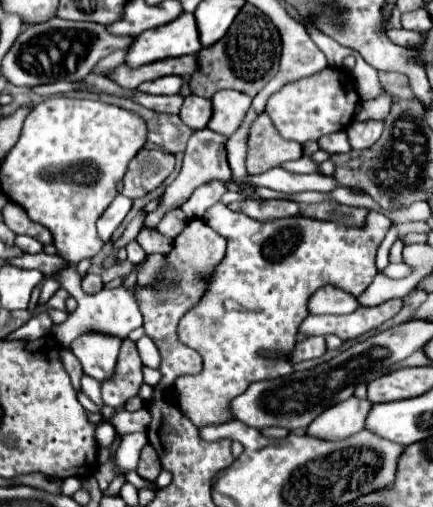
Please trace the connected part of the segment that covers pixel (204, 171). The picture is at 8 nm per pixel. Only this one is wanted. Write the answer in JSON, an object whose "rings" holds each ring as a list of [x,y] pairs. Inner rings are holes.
{"rings":[[[204,128],[204,130],[196,130],[188,142],[188,148],[184,152],[184,164],[182,164],[182,170],[178,174],[178,178],[166,186],[164,194],[162,194],[162,200],[158,204],[158,208],[154,212],[150,212],[144,220],[144,226],[146,228],[156,228],[158,222],[162,220],[162,216],[168,212],[168,210],[174,210],[174,208],[180,208],[192,194],[192,190],[200,184],[206,184],[210,180],[230,180],[232,176],[232,170],[228,166],[228,160],[226,160],[226,136],[210,130],[210,128]]]}

